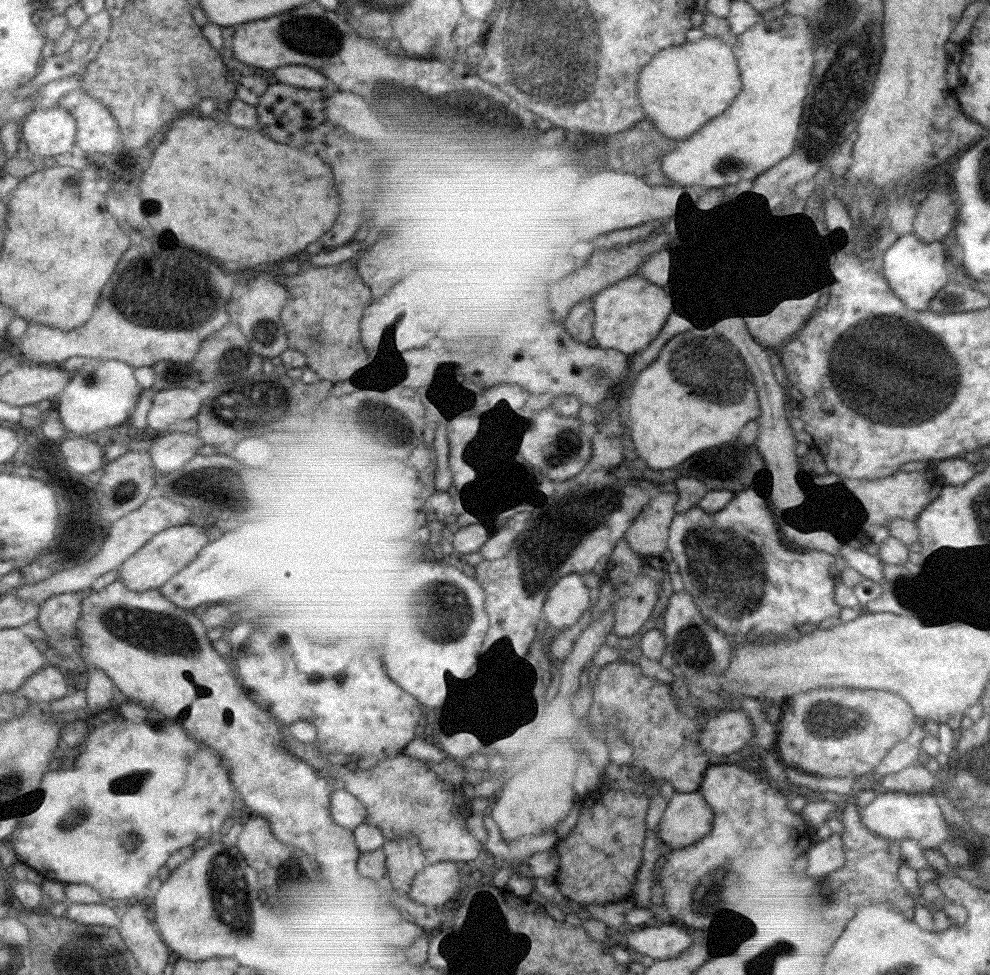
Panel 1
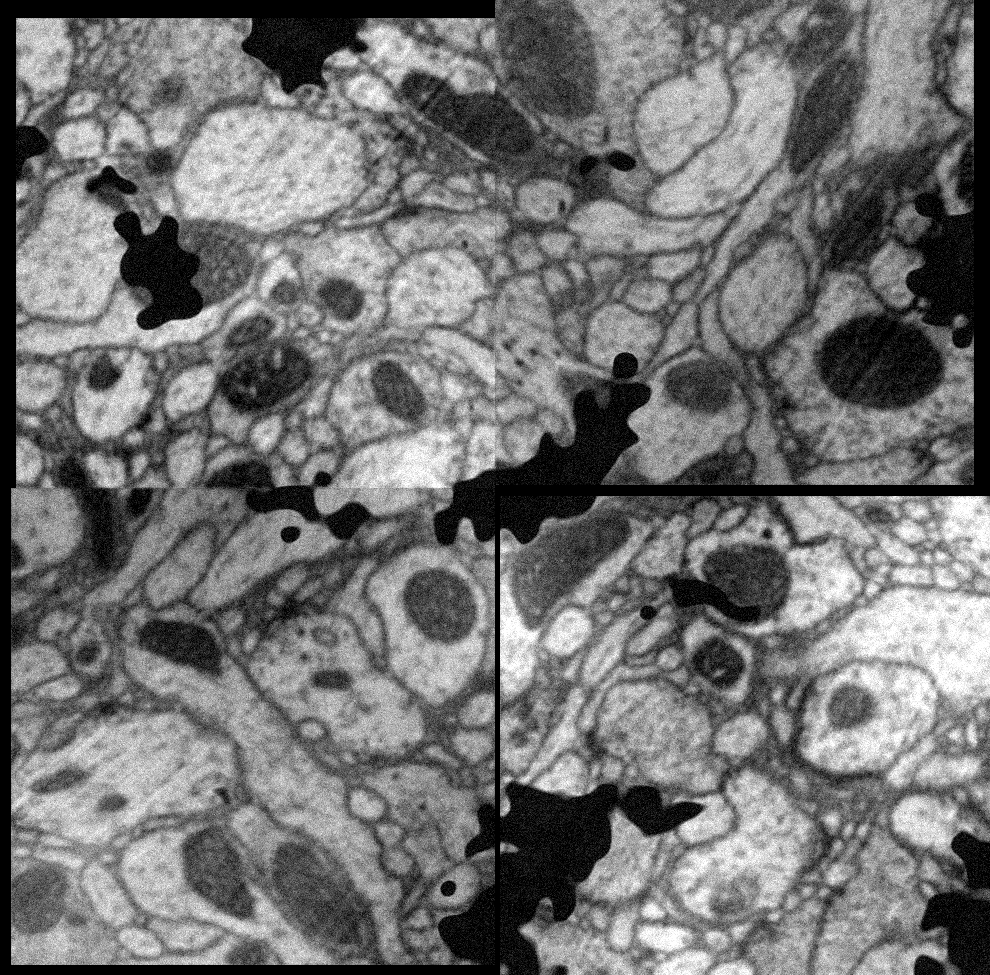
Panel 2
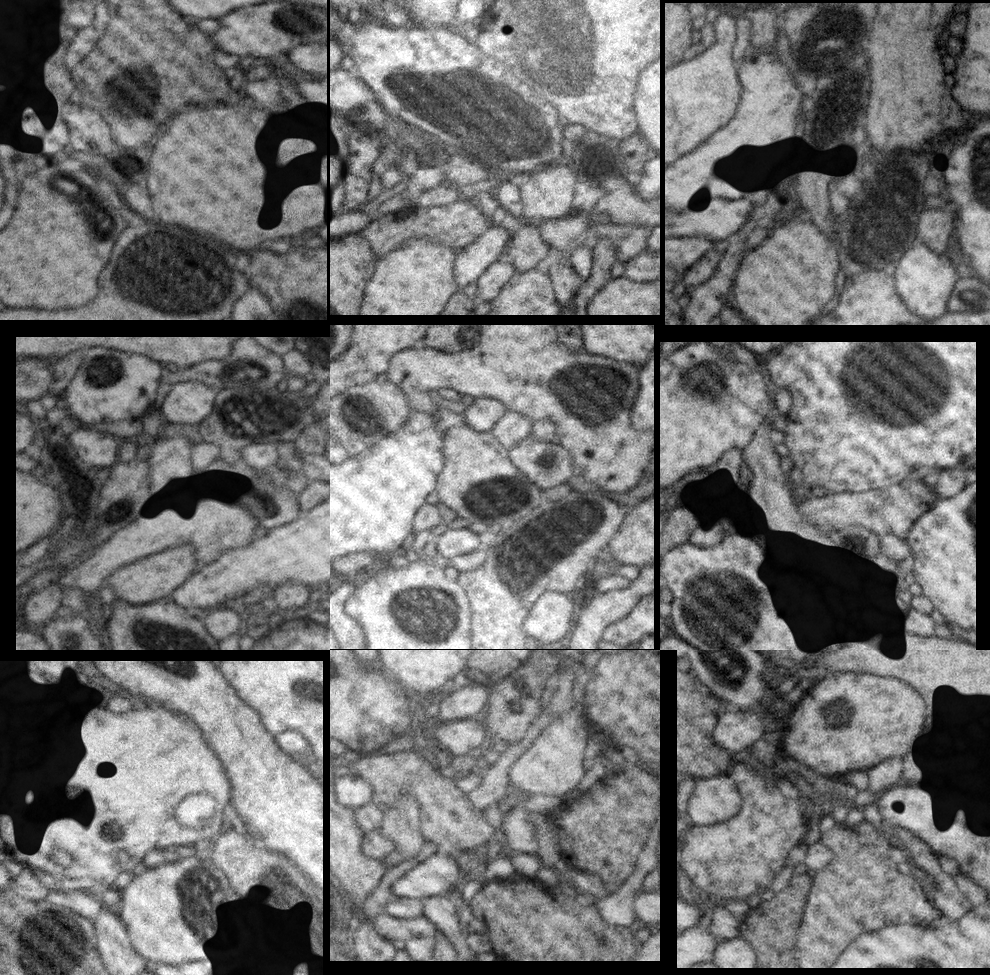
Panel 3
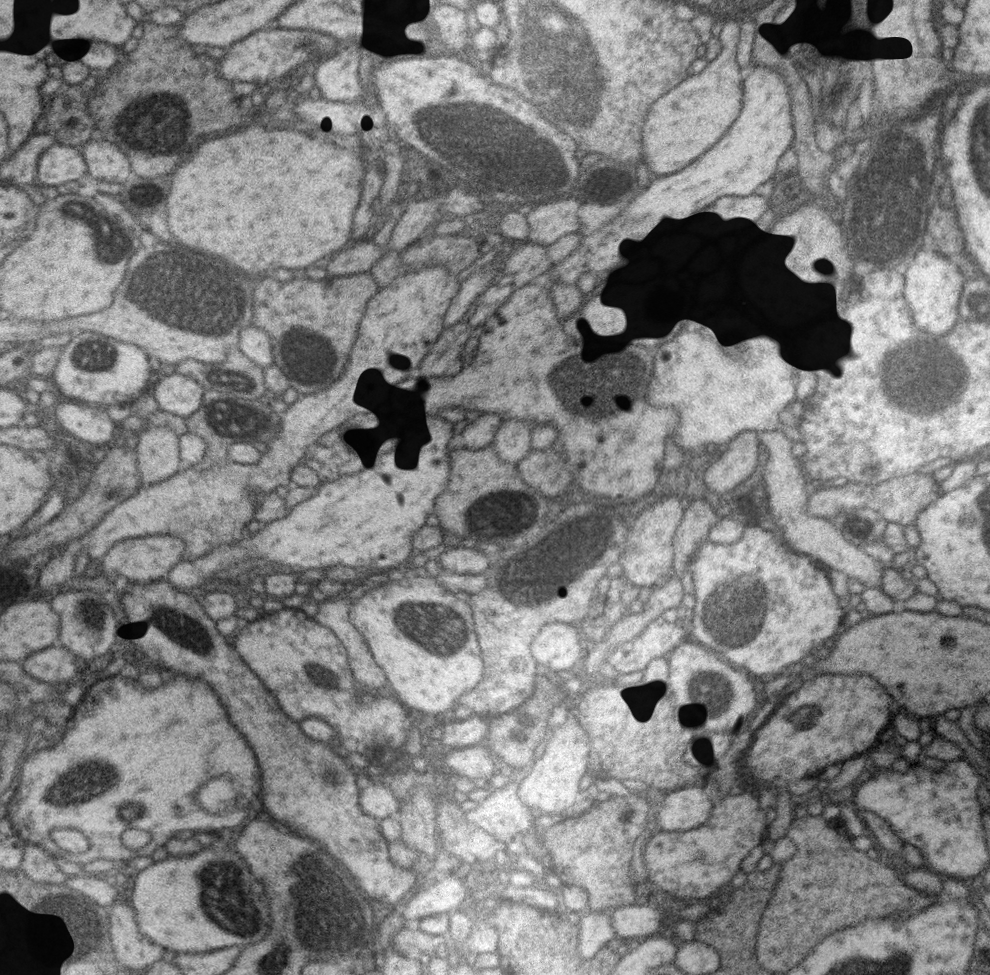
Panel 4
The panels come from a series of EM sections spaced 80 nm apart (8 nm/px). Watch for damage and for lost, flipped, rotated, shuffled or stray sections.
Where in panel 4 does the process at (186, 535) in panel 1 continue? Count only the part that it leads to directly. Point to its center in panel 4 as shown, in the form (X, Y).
(146, 560)

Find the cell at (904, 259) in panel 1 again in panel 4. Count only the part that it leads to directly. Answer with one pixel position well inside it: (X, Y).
(932, 287)

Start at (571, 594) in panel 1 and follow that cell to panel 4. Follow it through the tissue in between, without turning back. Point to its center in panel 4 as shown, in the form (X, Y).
(557, 646)

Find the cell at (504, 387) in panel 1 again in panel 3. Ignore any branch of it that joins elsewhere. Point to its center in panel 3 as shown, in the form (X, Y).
(480, 416)

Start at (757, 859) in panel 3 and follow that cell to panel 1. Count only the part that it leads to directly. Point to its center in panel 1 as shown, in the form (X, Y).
(725, 874)

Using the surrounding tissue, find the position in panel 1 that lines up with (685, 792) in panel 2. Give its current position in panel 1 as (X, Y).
(669, 790)

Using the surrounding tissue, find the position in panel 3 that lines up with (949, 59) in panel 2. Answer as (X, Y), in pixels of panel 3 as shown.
(959, 62)

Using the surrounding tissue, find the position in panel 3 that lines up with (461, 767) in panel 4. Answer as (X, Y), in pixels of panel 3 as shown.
(453, 745)

